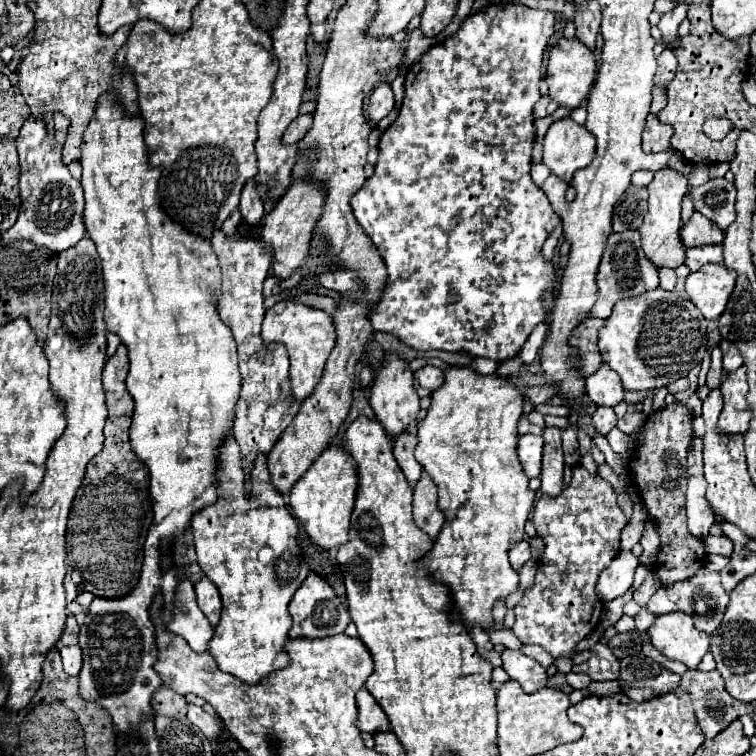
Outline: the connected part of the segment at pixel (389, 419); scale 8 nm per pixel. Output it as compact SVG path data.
M388 354L384 360L382 370L376 374L372 388L370 388L370 406L376 414L376 420L382 424L382 428L386 430L386 434L390 438L398 438L400 434L406 432L406 428L418 420L418 412L420 412L420 398L414 390L414 374L408 368L408 364L404 360L400 360L394 354Z

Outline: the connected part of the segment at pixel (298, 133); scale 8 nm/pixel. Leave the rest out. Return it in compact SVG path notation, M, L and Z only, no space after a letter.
M300 114L298 118L294 118L292 122L290 122L290 126L286 128L286 132L282 134L282 144L294 144L294 142L298 142L306 132L308 132L308 128L312 126L312 114Z

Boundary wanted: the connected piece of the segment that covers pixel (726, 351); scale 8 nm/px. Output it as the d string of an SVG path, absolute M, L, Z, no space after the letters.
M722 340L720 350L724 354L724 372L734 372L734 370L738 370L742 366L742 356L736 350L736 346L732 346L732 342Z

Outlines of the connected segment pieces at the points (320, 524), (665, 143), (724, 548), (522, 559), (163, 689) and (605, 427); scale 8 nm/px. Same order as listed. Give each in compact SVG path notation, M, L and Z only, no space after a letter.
M330 446L294 484L288 498L288 508L290 514L298 520L298 524L306 530L310 540L320 548L330 550L348 542L354 496L356 496L356 464L340 446Z
M648 114L646 128L644 128L644 134L642 134L642 146L644 146L646 152L668 150L672 134L674 134L674 128L670 124L664 124L654 114Z
M708 536L704 540L704 548L708 554L722 554L722 556L730 556L732 554L732 540L726 536Z
M520 542L518 546L512 548L510 564L512 564L514 570L520 570L528 560L530 560L530 546L528 546L528 542Z
M160 686L160 690L156 690L156 694L152 694L152 698L154 698L152 706L154 706L156 714L168 716L172 720L186 718L186 698L176 694L168 686Z
M598 406L596 412L592 414L592 424L594 424L594 428L596 428L600 434L604 434L604 436L616 426L616 422L618 422L618 418L616 418L616 414L614 414L614 410L612 410L610 406Z

